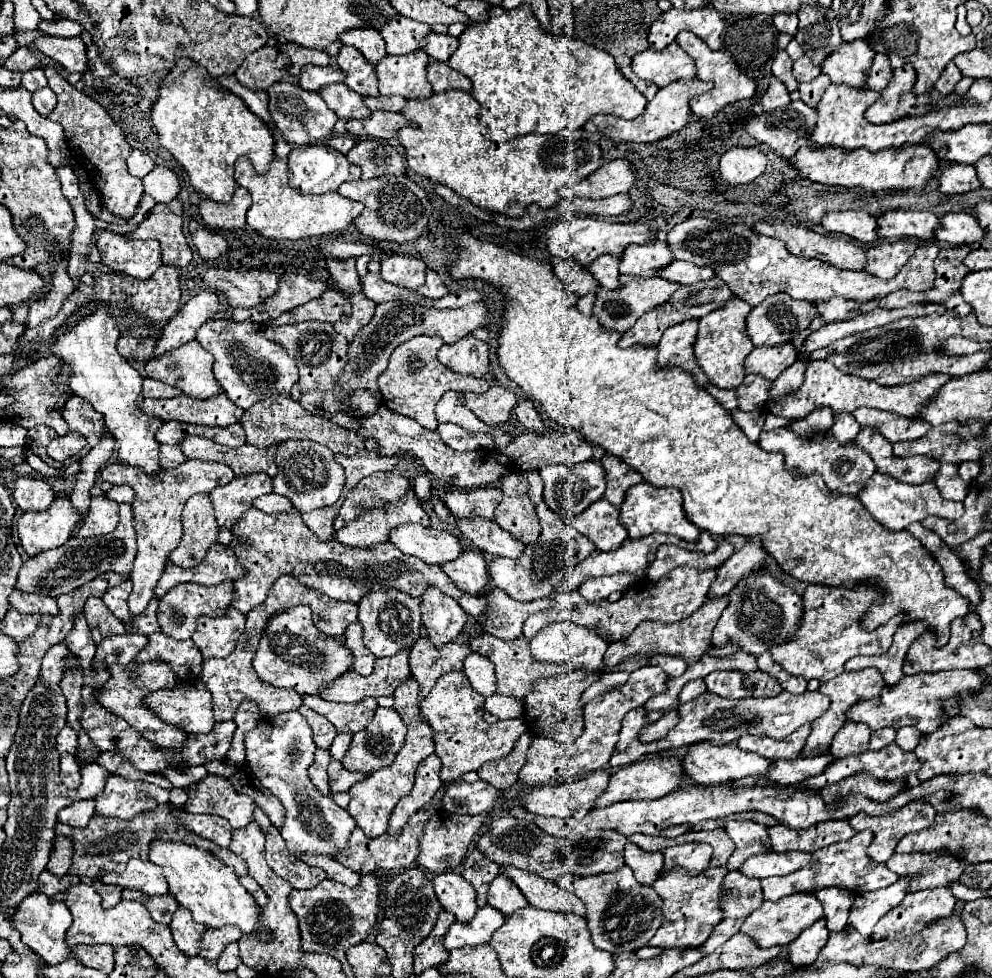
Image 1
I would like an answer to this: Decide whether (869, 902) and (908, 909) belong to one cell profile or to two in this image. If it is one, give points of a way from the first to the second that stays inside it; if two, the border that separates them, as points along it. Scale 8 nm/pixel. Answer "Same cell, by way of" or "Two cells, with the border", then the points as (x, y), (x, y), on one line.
Two cells, with the border (869, 938), (873, 934), (873, 928), (878, 921), (890, 910), (897, 907), (904, 900), (907, 892)

